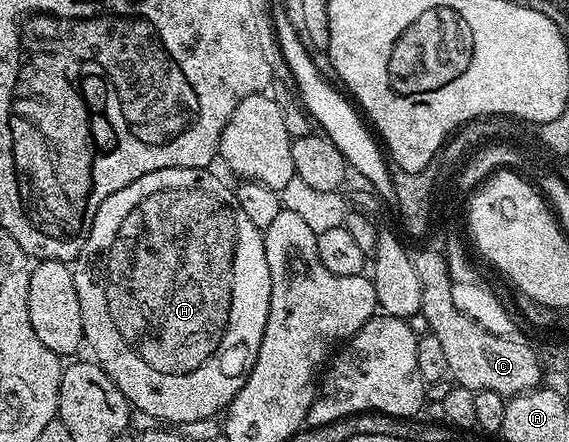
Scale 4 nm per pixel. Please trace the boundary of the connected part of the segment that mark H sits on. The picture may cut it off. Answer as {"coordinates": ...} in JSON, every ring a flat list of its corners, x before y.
{"coordinates":[[201,168,156,170,152,174,144,174,144,178,136,178,136,182,124,186,124,190,116,190,116,194,104,198,104,202,96,210,96,218,86,236,86,244,78,253,76,267,73,269,76,294,80,298,82,335,88,348,90,344,94,351,93,359,106,371,108,378,116,382,118,389,137,411,170,426,177,426,180,422,196,422,200,418,221,413,232,402,256,362,270,313,270,275,262,241,263,229,252,226,248,214,240,210,234,188,212,173,213,171]]}

